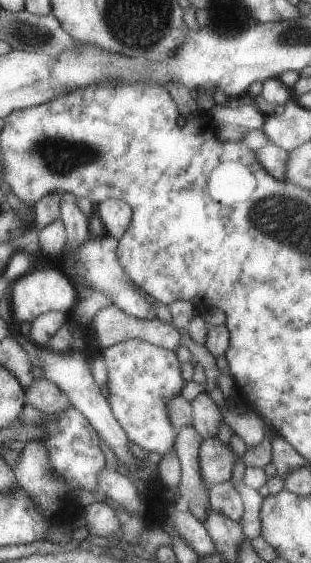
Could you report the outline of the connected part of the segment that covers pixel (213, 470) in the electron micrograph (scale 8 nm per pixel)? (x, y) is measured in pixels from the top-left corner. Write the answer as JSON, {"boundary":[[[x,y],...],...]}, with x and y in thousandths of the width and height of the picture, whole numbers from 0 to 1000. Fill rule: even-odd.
{"boundary":[[[701,774],[659,780],[643,792],[640,808],[643,840],[662,867],[688,858],[740,853],[762,810],[736,790],[701,780]]]}

